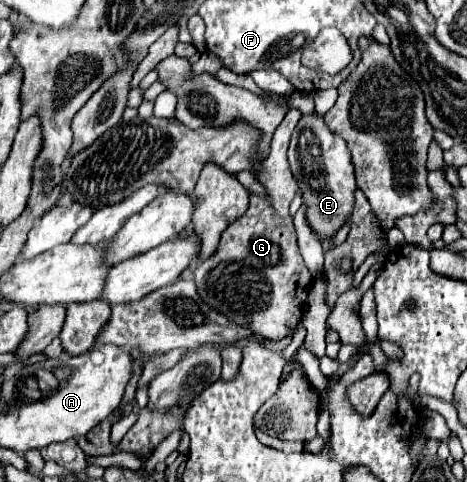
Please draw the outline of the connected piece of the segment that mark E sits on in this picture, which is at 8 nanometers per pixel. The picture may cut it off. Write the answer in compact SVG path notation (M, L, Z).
M303 115L291 135L291 145L289 145L289 165L293 171L295 181L301 187L305 205L307 205L307 221L313 227L313 231L323 239L323 237L333 237L337 229L351 217L353 209L353 193L355 193L355 173L353 173L353 163L351 163L351 153L343 139L335 133L329 131L327 123L323 121L323 115Z

